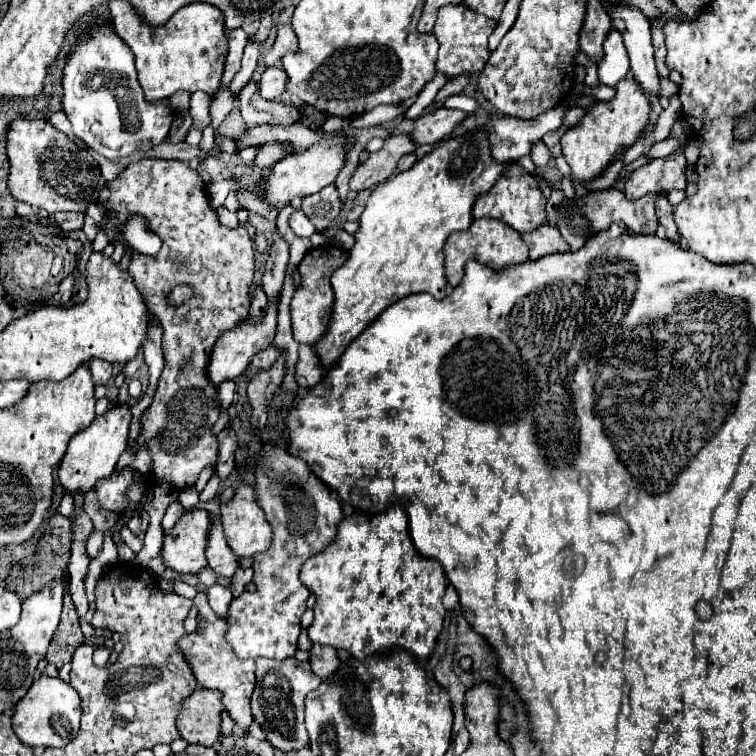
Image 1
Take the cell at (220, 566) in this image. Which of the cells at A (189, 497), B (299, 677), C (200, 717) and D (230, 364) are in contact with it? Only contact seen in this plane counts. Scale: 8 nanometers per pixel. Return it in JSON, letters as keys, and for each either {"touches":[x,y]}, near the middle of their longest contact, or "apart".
{"A":"apart","B":"apart","C":"apart","D":"apart"}

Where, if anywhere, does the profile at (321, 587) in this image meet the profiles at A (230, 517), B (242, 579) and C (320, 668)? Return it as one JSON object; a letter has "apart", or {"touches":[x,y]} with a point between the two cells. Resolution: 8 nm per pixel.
{"A":"apart","B":"apart","C":{"touches":[325,645]}}

